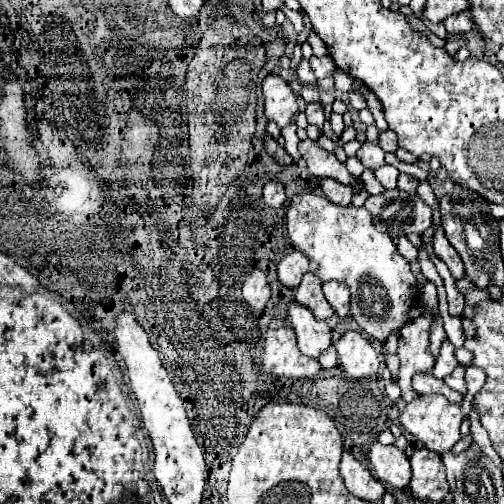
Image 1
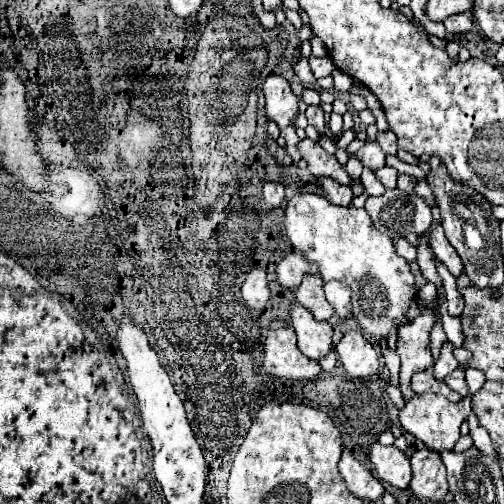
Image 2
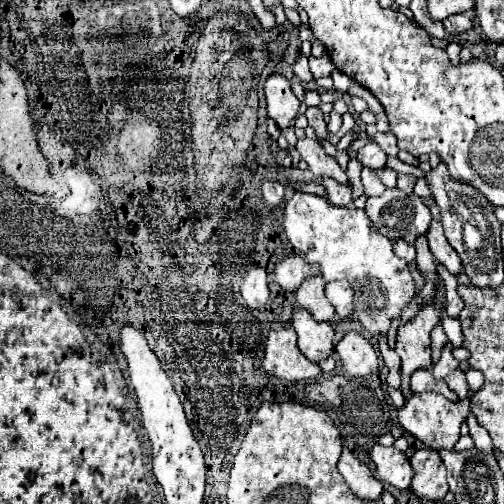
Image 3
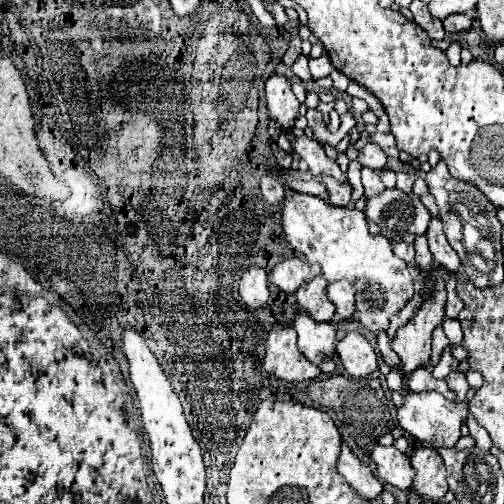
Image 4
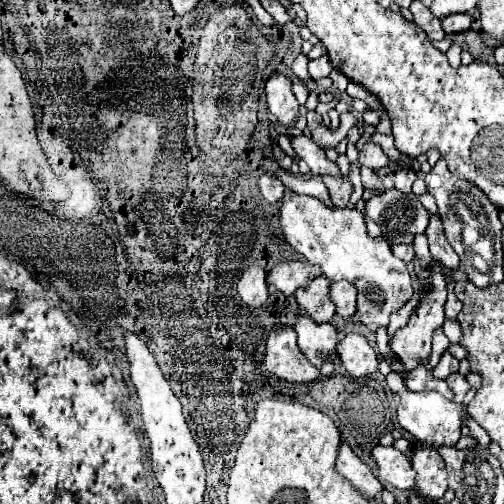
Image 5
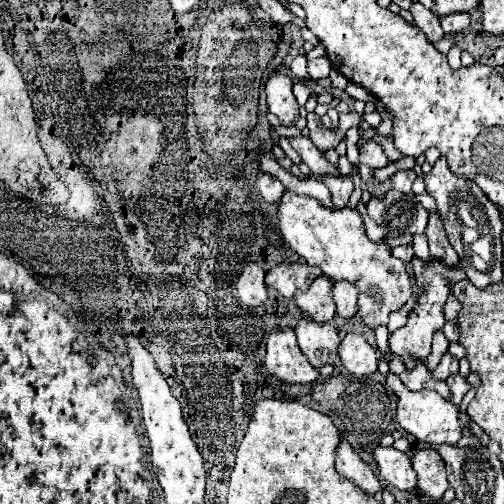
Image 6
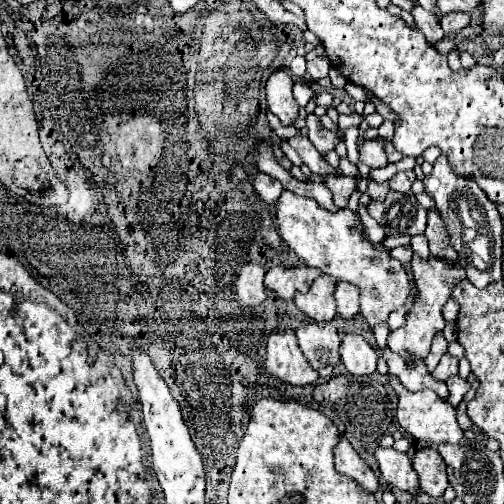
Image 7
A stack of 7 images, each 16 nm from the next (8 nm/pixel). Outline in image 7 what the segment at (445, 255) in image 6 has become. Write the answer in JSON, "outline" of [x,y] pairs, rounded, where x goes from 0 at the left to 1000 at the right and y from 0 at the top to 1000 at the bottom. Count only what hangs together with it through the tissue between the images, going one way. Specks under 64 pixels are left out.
{"outline":[[[865,417],[849,421],[849,448],[845,448],[845,472],[853,484],[853,504],[861,512],[873,512],[889,524],[909,524],[905,496],[897,484],[889,484],[889,464],[881,460],[881,440],[873,437],[873,425]]]}

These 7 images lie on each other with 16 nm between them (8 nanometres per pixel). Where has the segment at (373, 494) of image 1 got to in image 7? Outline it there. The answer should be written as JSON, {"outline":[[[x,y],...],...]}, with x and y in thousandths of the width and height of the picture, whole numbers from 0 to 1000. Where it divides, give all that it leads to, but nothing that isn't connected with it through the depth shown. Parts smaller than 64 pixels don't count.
{"outline":[[[675,869],[667,897],[663,897],[663,913],[667,913],[667,933],[690,948],[698,948],[710,964],[718,964],[726,976],[746,980],[754,972],[750,948],[742,944],[738,929],[706,901],[706,893],[694,885],[694,877],[687,869]]]}

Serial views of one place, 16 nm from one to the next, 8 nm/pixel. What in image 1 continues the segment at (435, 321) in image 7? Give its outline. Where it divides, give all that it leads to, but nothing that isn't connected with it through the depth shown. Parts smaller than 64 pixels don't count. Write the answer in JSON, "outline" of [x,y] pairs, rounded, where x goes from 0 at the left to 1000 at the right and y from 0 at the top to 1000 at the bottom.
{"outline":[[[833,627],[817,643],[802,647],[798,679],[790,683],[790,710],[794,710],[794,730],[790,730],[790,762],[798,770],[798,794],[813,798],[833,790],[833,782],[817,770],[817,746],[833,738],[853,738],[865,722],[853,683],[849,683],[849,655],[853,655],[857,631],[853,627]]]}

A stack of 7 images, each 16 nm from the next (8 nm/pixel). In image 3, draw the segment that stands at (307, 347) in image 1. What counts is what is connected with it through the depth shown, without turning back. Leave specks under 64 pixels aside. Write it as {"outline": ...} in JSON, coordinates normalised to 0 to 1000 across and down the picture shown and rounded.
{"outline":[[[579,611],[579,647],[591,663],[591,690],[603,706],[635,718],[663,694],[663,651],[651,639],[627,639],[603,611]]]}

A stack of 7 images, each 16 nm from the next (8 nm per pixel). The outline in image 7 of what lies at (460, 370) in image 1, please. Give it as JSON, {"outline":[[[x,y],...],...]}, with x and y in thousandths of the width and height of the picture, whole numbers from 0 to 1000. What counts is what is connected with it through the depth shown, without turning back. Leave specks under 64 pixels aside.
{"outline":[[[909,742],[897,746],[897,750],[889,750],[885,762],[889,762],[889,774],[893,774],[893,790],[889,790],[889,798],[901,802],[901,806],[909,806],[909,802],[917,798],[917,790],[925,786],[925,778],[933,774],[933,762],[929,762],[921,750],[913,750]]]}

